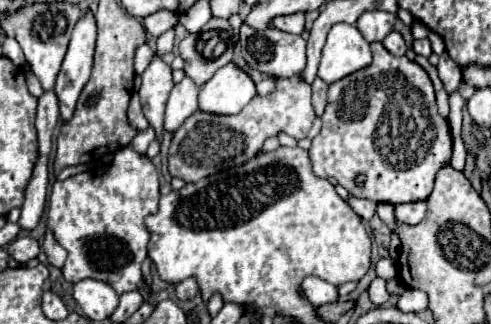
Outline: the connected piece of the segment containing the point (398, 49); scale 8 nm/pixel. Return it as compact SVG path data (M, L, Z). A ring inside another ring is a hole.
M392 31L392 33L382 41L382 45L384 45L392 55L396 55L396 57L402 57L402 55L408 51L406 41L404 41L402 35L396 33L396 31Z

